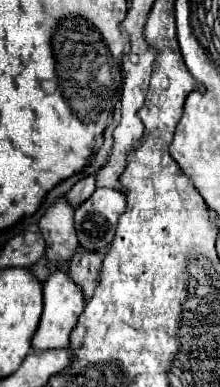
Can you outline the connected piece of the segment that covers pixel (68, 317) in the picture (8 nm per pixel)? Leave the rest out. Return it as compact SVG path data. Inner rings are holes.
M57 268L57 270L51 270L51 274L47 276L47 280L43 284L43 296L45 296L43 298L43 314L41 314L39 328L33 336L33 348L47 350L47 348L69 346L71 330L75 328L75 322L85 306L85 296L83 296L79 284L65 270Z

